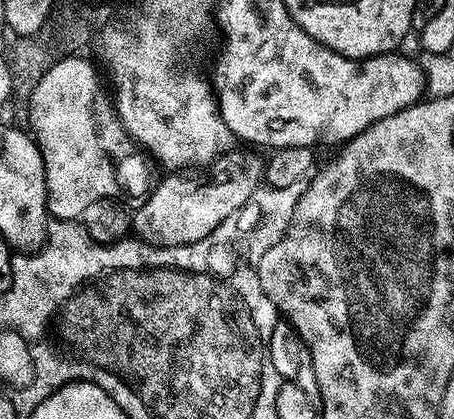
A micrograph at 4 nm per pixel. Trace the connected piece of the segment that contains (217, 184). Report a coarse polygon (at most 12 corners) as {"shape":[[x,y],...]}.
{"shape":[[230,150],[169,174],[136,205],[157,248],[194,244],[262,187],[262,157]]}

